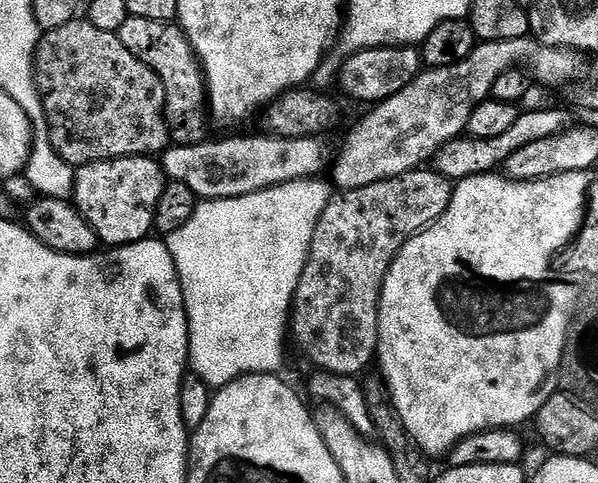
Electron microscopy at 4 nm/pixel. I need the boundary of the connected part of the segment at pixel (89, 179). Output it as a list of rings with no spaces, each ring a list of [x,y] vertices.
[[[151,155],[119,156],[116,160],[99,160],[75,169],[74,203],[96,231],[101,245],[136,244],[149,239],[153,231],[165,185],[166,175],[159,159]]]

